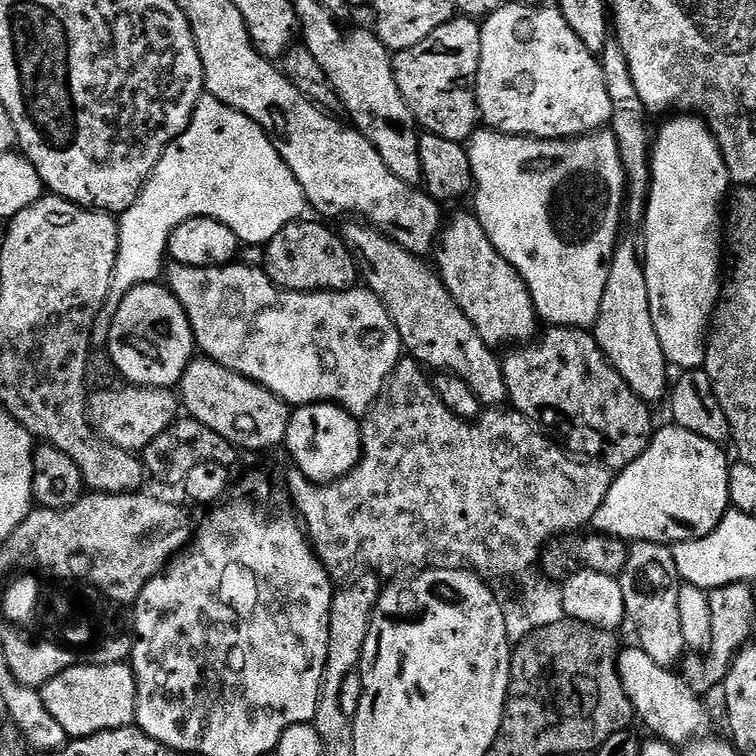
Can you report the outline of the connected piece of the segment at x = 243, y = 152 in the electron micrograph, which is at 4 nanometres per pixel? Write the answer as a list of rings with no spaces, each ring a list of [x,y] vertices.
[[[207,94],[200,97],[192,115],[190,126],[162,154],[158,166],[150,174],[144,188],[136,196],[134,206],[119,213],[120,233],[118,234],[118,262],[114,262],[114,278],[110,282],[110,294],[106,296],[102,310],[94,318],[91,327],[89,347],[93,351],[105,351],[108,347],[110,330],[113,329],[114,318],[118,314],[121,302],[126,294],[134,290],[138,284],[150,284],[157,279],[160,272],[160,255],[168,250],[170,234],[182,222],[199,216],[209,216],[234,230],[234,234],[244,247],[239,253],[239,261],[248,267],[263,267],[264,246],[286,226],[305,215],[308,200],[304,197],[298,178],[286,166],[286,162],[278,154],[276,145],[258,125],[246,114],[223,104],[218,98]]]

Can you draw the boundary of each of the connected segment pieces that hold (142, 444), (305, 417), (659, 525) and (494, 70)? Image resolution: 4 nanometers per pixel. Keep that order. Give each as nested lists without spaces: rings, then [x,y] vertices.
[[[121,386],[119,388],[111,388],[110,390],[102,390],[101,392],[92,392],[88,397],[88,421],[92,423],[93,430],[98,433],[102,440],[110,442],[114,446],[118,446],[122,450],[133,454],[143,453],[146,446],[150,446],[150,442],[154,442],[154,438],[158,438],[158,434],[162,434],[171,424],[178,418],[182,405],[178,399],[177,393],[170,388],[142,388],[139,386]]]
[[[306,404],[297,407],[288,417],[288,433],[284,439],[288,452],[292,455],[295,471],[301,472],[313,484],[330,484],[341,480],[360,461],[360,420],[341,408],[339,404]]]
[[[677,426],[657,427],[646,450],[615,473],[591,527],[625,542],[645,540],[673,546],[709,535],[729,511],[730,459],[721,445]]]
[[[505,2],[480,24],[480,37],[482,38],[482,54],[476,75],[476,109],[480,111],[483,127],[491,128],[494,132],[503,132],[506,136],[531,136],[533,140],[571,140],[578,136],[591,136],[593,132],[607,129],[611,125],[610,94],[606,94],[606,78],[602,74],[597,53],[586,50],[582,38],[578,38],[578,34],[570,30],[570,22],[566,22],[559,7],[531,8],[528,4]]]

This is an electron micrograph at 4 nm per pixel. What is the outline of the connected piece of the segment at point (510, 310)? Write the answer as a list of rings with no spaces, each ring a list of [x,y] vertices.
[[[456,212],[447,217],[440,230],[440,239],[436,241],[435,256],[435,271],[454,302],[458,302],[462,314],[470,318],[470,326],[478,330],[482,342],[490,346],[523,346],[537,335],[536,307],[526,282],[518,270],[498,254],[475,214]]]

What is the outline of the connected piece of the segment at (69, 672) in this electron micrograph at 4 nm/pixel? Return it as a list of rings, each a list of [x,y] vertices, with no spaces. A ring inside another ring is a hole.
[[[76,662],[72,667],[62,670],[58,678],[50,678],[50,682],[46,682],[44,687],[39,689],[39,693],[46,710],[50,710],[50,715],[61,724],[62,730],[66,730],[69,738],[93,736],[96,732],[127,728],[136,719],[136,679],[131,663],[102,666],[91,662]]]

